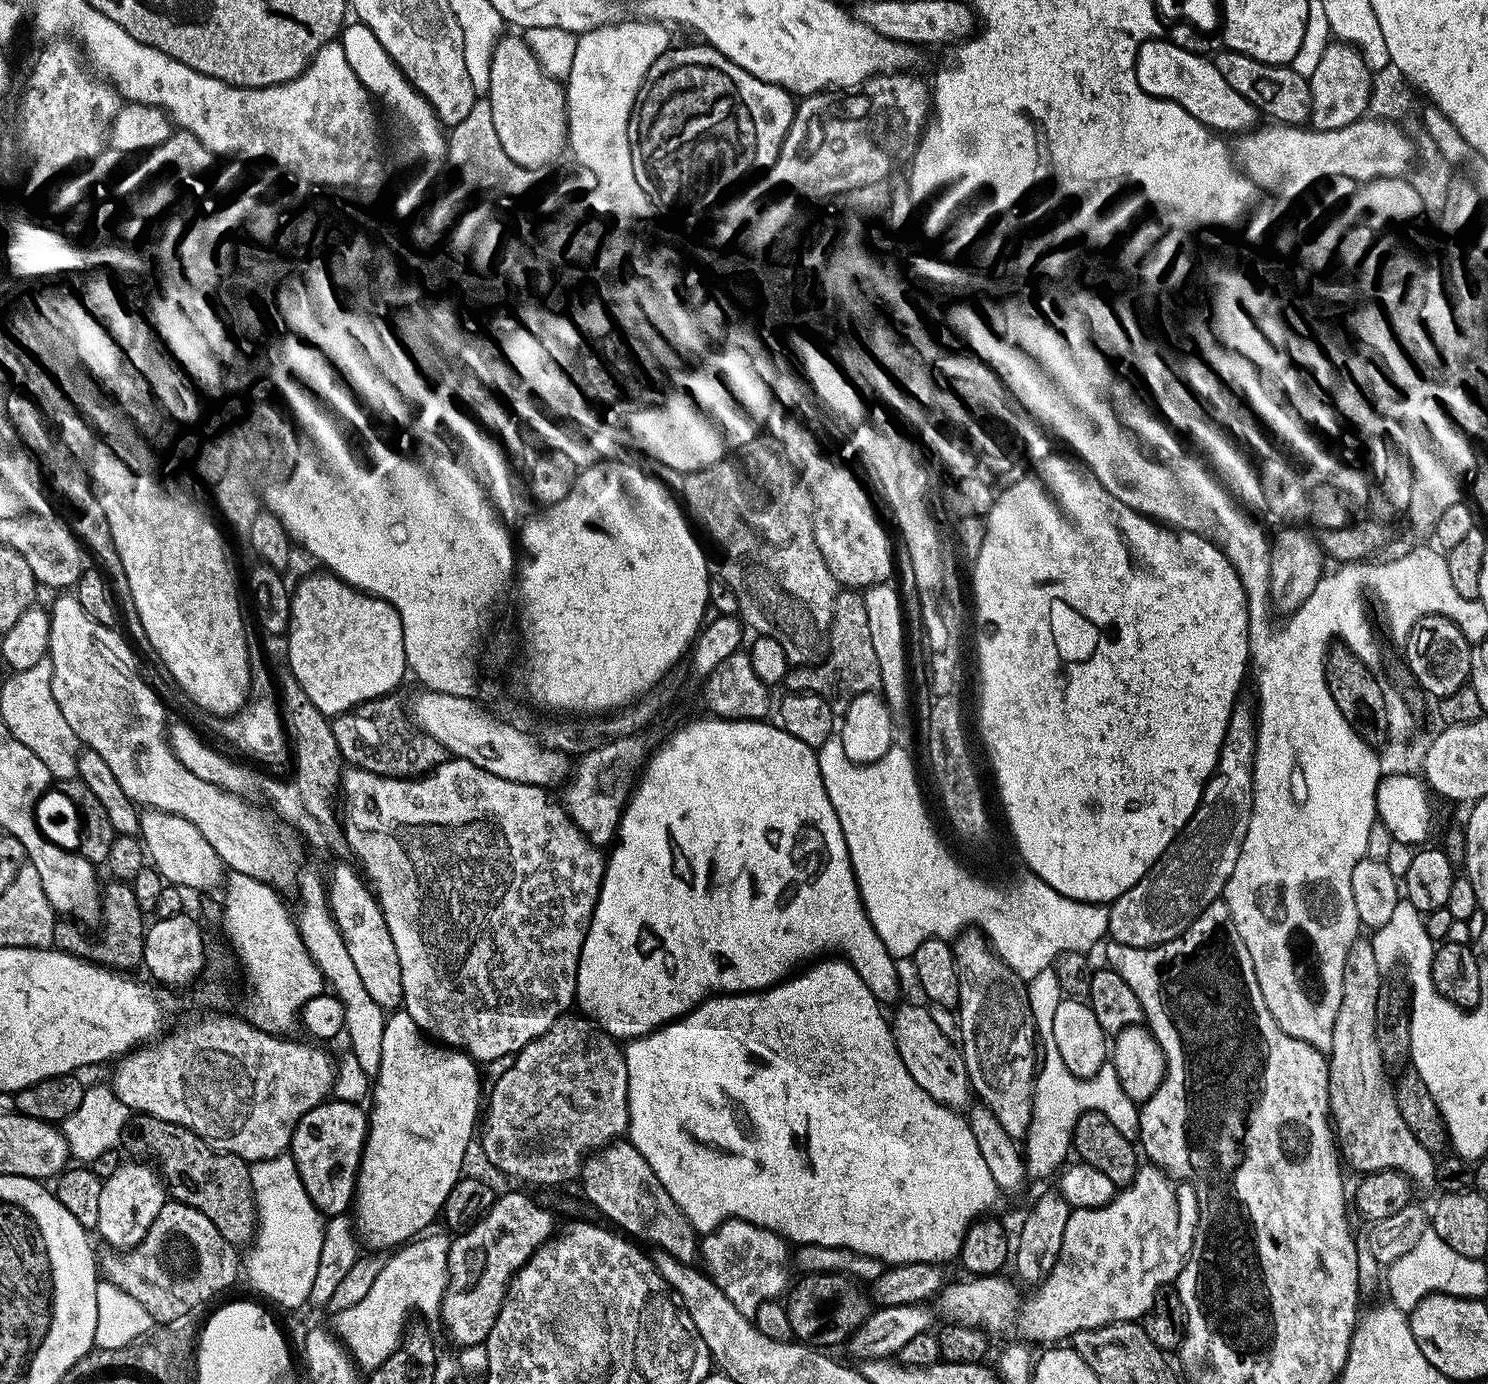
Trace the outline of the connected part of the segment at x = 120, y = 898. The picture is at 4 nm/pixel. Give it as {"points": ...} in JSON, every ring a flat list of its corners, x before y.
{"points":[[112,880,100,894,101,901,101,928,100,939,96,944,82,936,81,927,72,920,58,920,55,924,52,947,58,952,70,953,81,959,90,959,101,967,111,968,115,971,132,972,143,965,144,959,144,933,146,919,144,910,134,896,131,885,123,881]]}

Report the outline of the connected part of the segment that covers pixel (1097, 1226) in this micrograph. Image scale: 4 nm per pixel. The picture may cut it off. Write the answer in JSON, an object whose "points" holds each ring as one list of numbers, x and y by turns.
{"points":[[1137,1167,1136,1179,1121,1187,1106,1206,1069,1211,1062,1246,1052,1271,1035,1285,1033,1292,1036,1293,1026,1297,1021,1304,1019,1290,1004,1274,964,1278,961,1284,949,1282,939,1294,938,1302,952,1315,949,1317,955,1323,974,1324,985,1330,1010,1327,1020,1308,1023,1339,1039,1346,1052,1346,1067,1341,1076,1332,1118,1324,1122,1320,1143,1321,1152,1310,1158,1290,1163,1284,1173,1283,1188,1261,1198,1222,1198,1202,1191,1186,1177,1183,1163,1168,1147,1167]]}

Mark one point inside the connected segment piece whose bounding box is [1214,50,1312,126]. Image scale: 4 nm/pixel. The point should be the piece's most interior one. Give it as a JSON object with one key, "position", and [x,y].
{"position":[1276,89]}

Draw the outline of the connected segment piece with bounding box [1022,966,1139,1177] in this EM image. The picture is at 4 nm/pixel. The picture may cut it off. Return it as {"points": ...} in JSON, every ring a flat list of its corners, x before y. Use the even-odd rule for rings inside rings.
{"points":[[1055,967,1042,970,1030,981,1028,1001,1042,1055,1038,1060,1036,1079,1032,1082,1032,1117,1028,1123,1028,1134,1022,1140,1022,1152,1026,1157,1026,1172,1029,1177,1048,1176,1052,1171,1055,1173,1069,1159,1068,1152,1070,1156,1074,1148,1072,1135,1078,1118,1084,1113,1105,1114,1127,1140,1135,1141,1139,1137,1139,1107,1121,1088,1112,1063,1105,1062,1095,1075,1080,1079,1063,1062,1055,1044,1053,1029,1054,1014,1063,999,1065,994,1060,989]]}

